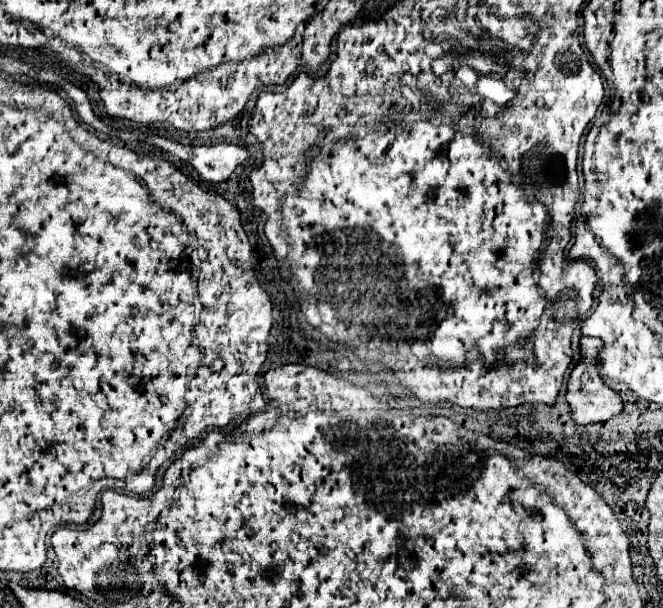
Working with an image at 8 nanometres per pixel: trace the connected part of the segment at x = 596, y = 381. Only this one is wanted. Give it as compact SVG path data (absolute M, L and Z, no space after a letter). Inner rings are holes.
M580 338L580 346L582 346L582 360L580 364L572 370L570 374L570 380L568 380L568 392L566 392L566 400L570 404L570 412L572 412L572 420L580 426L586 426L586 424L596 424L596 422L606 422L610 420L612 416L620 414L622 412L622 400L620 396L610 390L608 386L604 386L600 374L598 374L598 346L600 346L600 340L596 338Z

